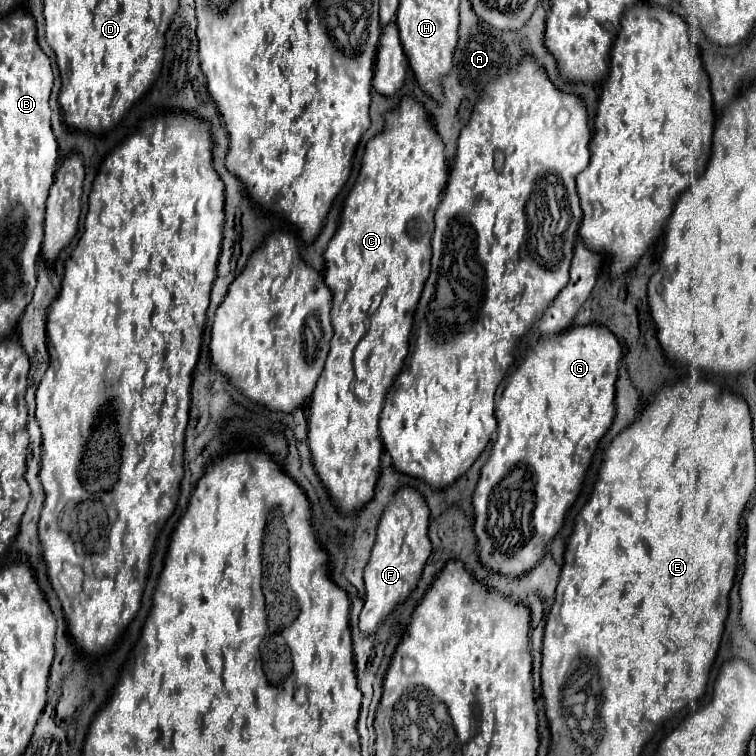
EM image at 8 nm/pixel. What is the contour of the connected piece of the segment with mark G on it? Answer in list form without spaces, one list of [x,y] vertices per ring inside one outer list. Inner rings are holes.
[[[590,324],[590,326],[572,326],[568,330],[564,330],[562,334],[554,334],[554,338],[540,338],[524,356],[524,362],[508,376],[506,380],[506,388],[502,392],[502,396],[496,400],[496,420],[498,420],[498,436],[496,442],[492,446],[492,454],[488,458],[488,462],[484,464],[482,472],[480,472],[480,480],[478,486],[474,490],[472,496],[472,504],[474,504],[474,532],[480,544],[480,560],[506,576],[522,576],[526,574],[530,568],[534,568],[538,564],[538,560],[542,558],[546,544],[558,534],[558,530],[562,528],[564,522],[564,514],[566,510],[574,504],[578,492],[580,492],[580,484],[584,480],[584,474],[590,466],[592,454],[596,452],[596,446],[600,442],[600,438],[606,434],[606,430],[612,424],[614,418],[614,384],[618,380],[618,366],[622,360],[622,346],[618,342],[618,338],[604,326],[598,324]]]

